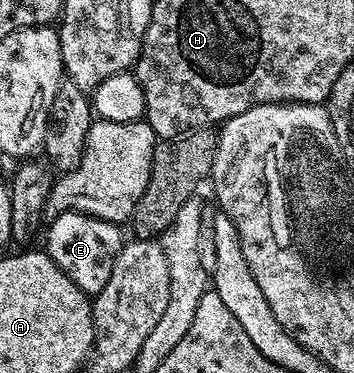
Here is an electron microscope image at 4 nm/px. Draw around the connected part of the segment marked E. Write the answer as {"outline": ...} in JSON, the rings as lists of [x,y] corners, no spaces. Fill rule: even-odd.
{"outline":[[[69,210],[63,212],[59,218],[51,221],[48,227],[48,245],[46,251],[51,256],[53,262],[57,264],[79,286],[82,291],[89,294],[97,294],[106,282],[110,279],[111,270],[114,267],[115,259],[122,247],[122,239],[120,240],[121,229],[115,224],[111,224],[108,220],[100,220],[97,216],[88,216],[84,212]]]}

